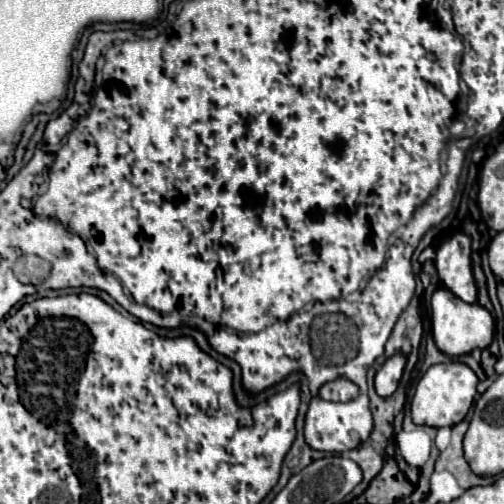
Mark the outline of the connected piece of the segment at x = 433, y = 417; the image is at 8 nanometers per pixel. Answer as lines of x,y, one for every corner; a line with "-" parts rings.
439,363
433,365
417,383
415,397
411,401
411,419
415,425
427,427
453,427
461,423
475,399
477,375
463,363

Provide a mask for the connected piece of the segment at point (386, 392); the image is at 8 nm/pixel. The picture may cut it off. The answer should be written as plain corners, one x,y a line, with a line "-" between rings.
395,355
383,363
383,367
375,375
375,391
379,397
391,397
395,393
403,367
405,367
403,355

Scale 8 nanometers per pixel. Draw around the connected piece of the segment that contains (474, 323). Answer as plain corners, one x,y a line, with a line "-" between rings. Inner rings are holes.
441,287
433,293
431,299
431,329
439,351
443,351
449,357
461,357
471,353
473,349
489,347
493,339
493,317
481,305
477,303
469,305
459,297
455,297
449,289

